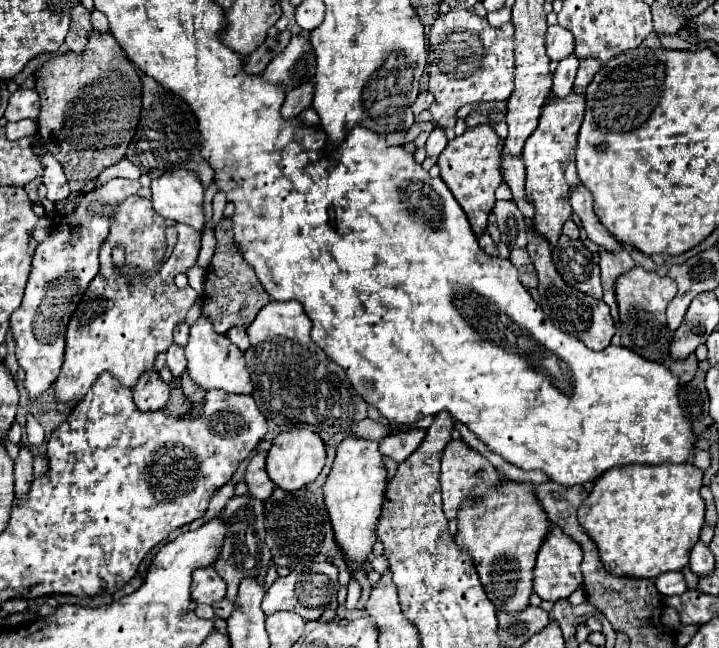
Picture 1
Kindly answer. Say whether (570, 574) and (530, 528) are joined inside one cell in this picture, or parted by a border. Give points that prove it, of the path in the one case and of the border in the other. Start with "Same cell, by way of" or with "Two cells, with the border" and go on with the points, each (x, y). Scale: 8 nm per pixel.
Two cells, with the border (533, 592), (533, 569), (536, 565), (537, 553), (548, 533), (551, 523)

